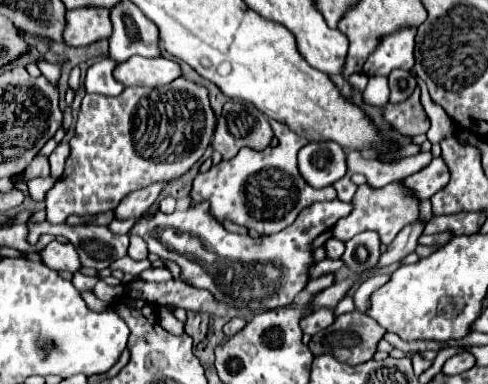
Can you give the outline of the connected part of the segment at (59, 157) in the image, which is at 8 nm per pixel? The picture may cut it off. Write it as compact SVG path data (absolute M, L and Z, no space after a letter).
M61 141L61 143L57 145L57 149L55 149L55 151L49 155L49 161L51 161L51 177L59 179L59 177L63 175L65 161L67 161L67 157L69 157L69 151L71 151L69 143Z

